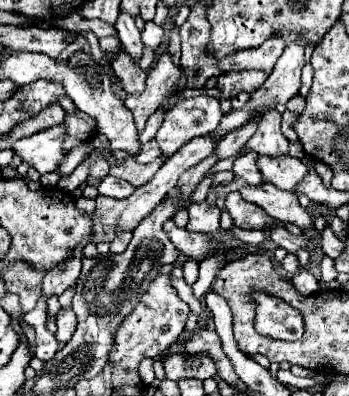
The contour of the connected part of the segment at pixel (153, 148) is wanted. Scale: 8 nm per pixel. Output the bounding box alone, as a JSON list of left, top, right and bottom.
[133,138,161,164]

